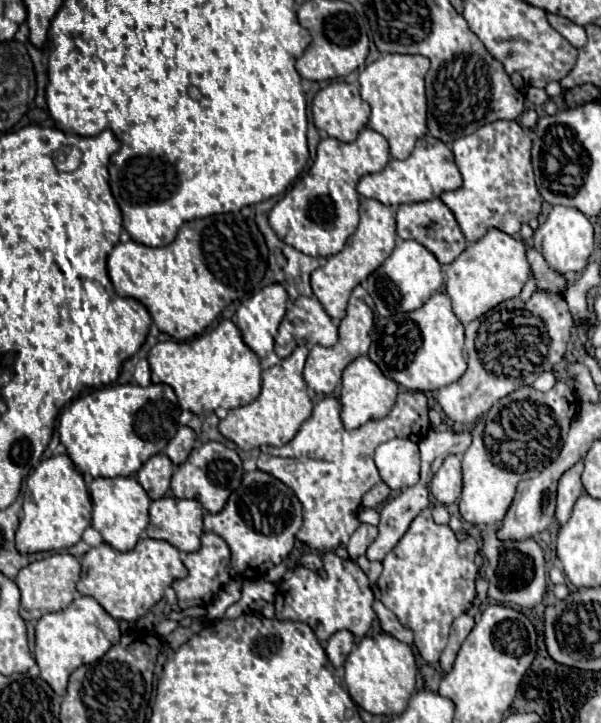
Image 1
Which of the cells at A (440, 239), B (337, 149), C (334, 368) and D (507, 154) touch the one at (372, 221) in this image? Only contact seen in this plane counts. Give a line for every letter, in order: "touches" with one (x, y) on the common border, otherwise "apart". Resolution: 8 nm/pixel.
A: touches (396, 224)
B: touches (352, 233)
C: touches (348, 301)
D: apart

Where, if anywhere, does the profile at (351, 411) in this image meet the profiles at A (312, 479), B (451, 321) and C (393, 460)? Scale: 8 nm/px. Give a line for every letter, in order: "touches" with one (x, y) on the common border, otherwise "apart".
A: touches (366, 421)
B: touches (382, 371)
C: apart

